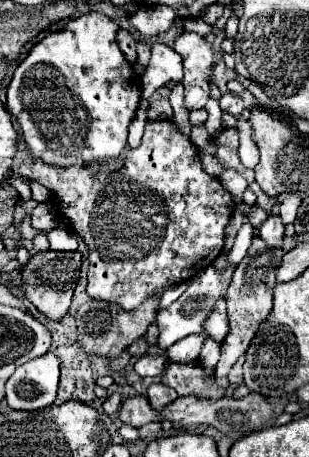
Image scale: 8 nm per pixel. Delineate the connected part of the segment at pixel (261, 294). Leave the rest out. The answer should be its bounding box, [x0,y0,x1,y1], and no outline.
[216,235,284,387]

